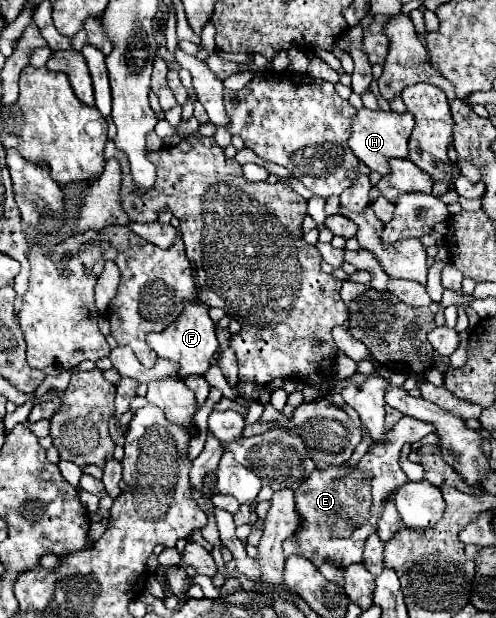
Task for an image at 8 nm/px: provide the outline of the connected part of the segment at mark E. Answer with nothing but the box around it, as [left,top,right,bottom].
[283,416,435,568]

